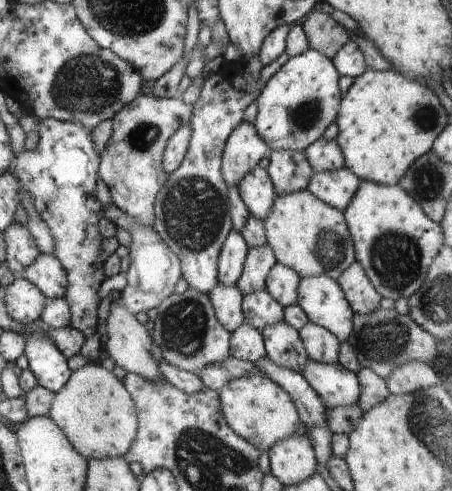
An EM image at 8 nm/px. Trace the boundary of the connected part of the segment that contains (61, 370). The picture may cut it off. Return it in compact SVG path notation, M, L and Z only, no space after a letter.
M26 332L25 352L30 371L39 385L51 392L59 392L67 384L71 371L67 359L43 332Z

